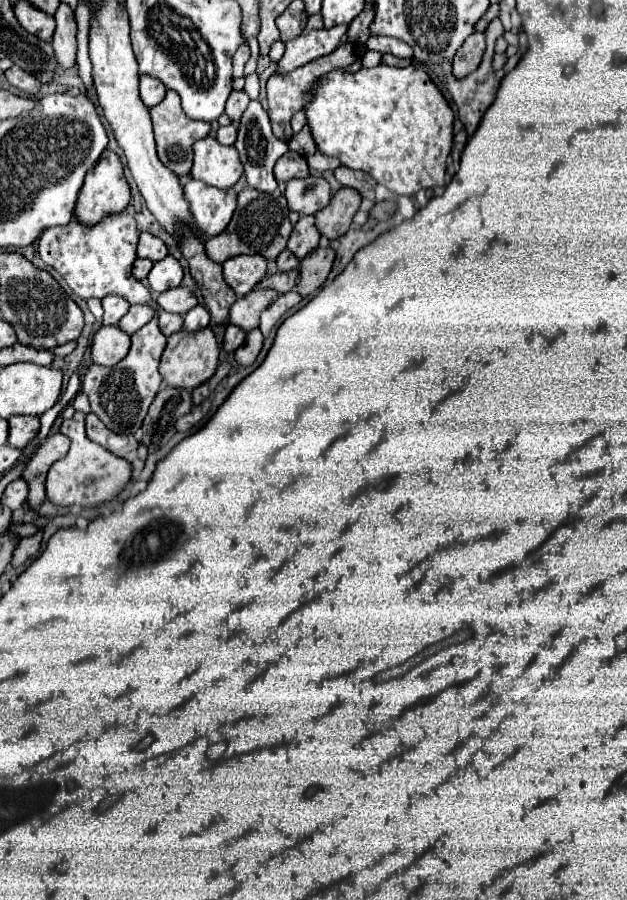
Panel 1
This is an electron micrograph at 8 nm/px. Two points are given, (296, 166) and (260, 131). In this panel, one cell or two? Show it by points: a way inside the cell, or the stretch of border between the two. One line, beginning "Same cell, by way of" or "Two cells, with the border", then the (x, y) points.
Two cells, with the border (277, 182), (273, 172), (276, 161), (278, 161), (278, 159), (282, 157), (284, 153), (287, 153), (289, 150)

